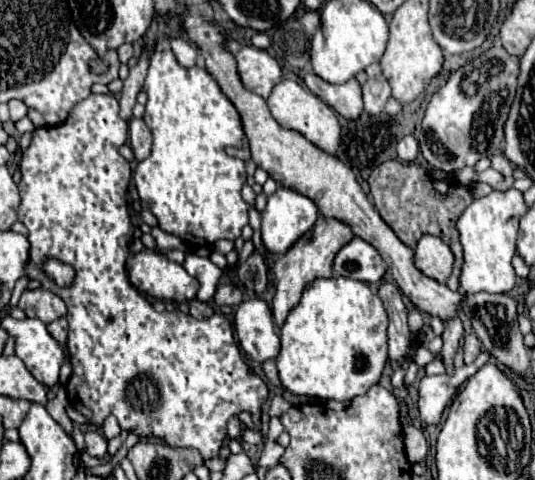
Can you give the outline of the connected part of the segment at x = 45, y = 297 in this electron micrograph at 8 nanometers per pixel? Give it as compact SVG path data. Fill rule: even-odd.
M24 290L18 306L24 310L30 318L38 318L44 324L50 324L52 320L66 316L66 304L60 296L56 296L50 290Z

